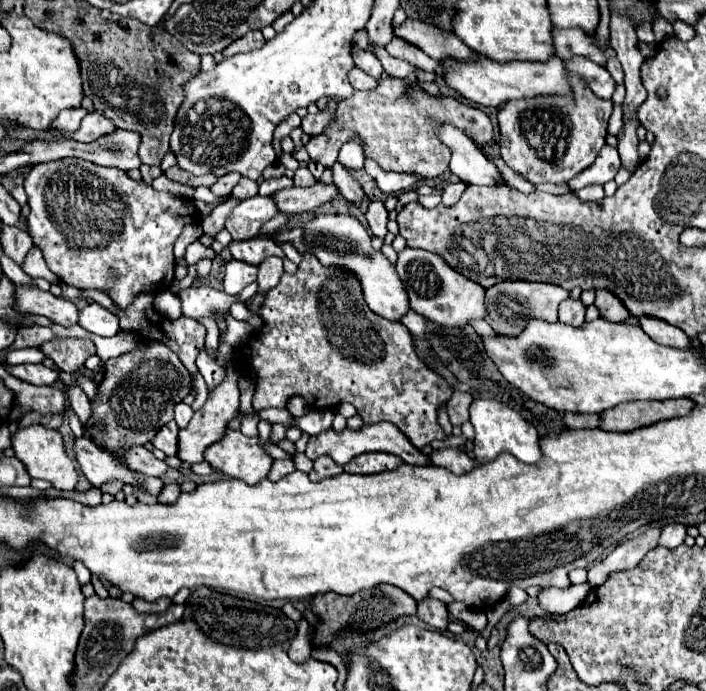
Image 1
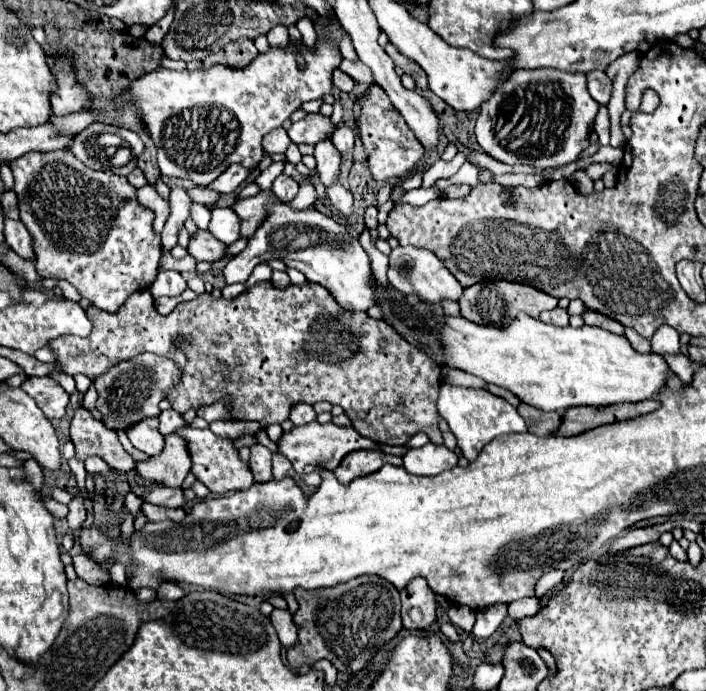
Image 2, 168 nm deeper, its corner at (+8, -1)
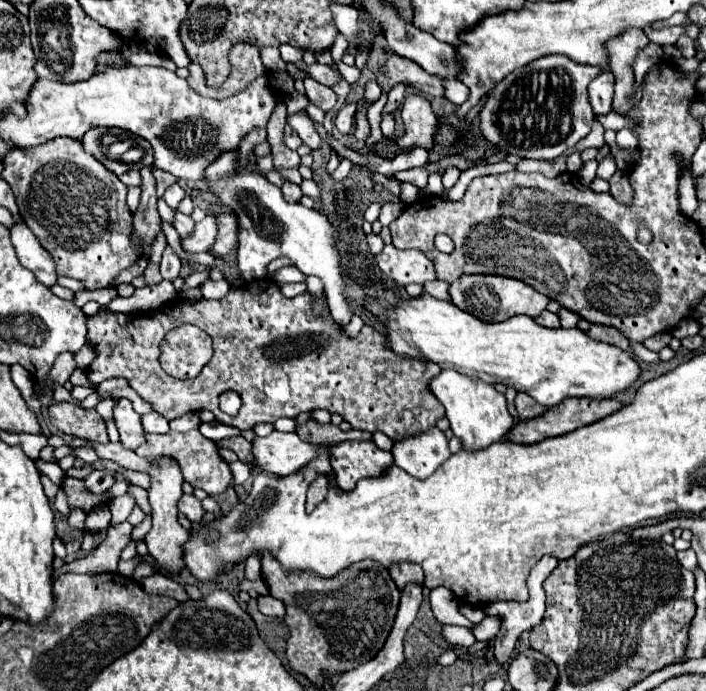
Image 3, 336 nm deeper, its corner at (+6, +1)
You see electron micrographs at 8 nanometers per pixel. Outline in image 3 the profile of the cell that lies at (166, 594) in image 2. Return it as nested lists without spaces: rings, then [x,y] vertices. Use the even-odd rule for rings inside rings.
[[[156,573],[152,577],[146,577],[140,581],[140,585],[148,591],[148,593],[154,593],[154,595],[170,595],[178,601],[186,601],[188,599],[188,593],[184,591],[184,587],[180,583],[176,583],[174,579],[162,575],[162,573]]]

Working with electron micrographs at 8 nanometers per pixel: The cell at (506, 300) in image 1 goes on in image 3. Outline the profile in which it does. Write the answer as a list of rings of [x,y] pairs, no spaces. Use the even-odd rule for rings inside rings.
[[[462,275],[458,281],[454,281],[450,285],[450,297],[458,309],[462,309],[482,321],[488,321],[488,323],[506,321],[520,313],[536,317],[550,303],[550,297],[538,293],[530,285],[526,285],[518,279],[502,277],[502,275]]]

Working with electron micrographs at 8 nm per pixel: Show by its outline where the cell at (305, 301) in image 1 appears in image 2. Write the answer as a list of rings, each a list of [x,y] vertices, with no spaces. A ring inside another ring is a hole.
[[[264,281],[246,289],[236,299],[214,299],[210,293],[202,293],[198,299],[178,305],[170,315],[160,315],[152,303],[150,291],[144,289],[132,293],[120,313],[108,313],[91,305],[86,313],[93,324],[90,337],[60,337],[50,343],[50,349],[56,353],[58,363],[68,375],[82,373],[96,379],[116,363],[150,351],[176,361],[182,369],[182,381],[166,393],[172,409],[178,413],[216,401],[230,401],[234,419],[258,421],[262,427],[268,427],[270,423],[286,421],[290,407],[296,403],[314,405],[318,401],[328,401],[330,405],[340,405],[344,409],[360,435],[378,443],[404,445],[416,433],[426,433],[436,445],[442,443],[442,433],[438,429],[440,415],[436,411],[440,365],[416,347],[412,355],[412,345],[398,337],[398,333],[382,319],[372,319],[362,311],[344,311],[332,299],[328,289],[316,283],[278,289],[270,281]],[[182,335],[186,337],[186,343],[176,349],[174,339]]]

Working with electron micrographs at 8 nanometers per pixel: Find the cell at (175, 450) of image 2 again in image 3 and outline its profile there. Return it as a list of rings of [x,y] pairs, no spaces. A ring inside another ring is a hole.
[[[106,443],[106,445],[92,445],[92,447],[98,453],[98,457],[112,459],[112,461],[120,463],[126,469],[142,471],[142,473],[150,475],[148,497],[150,497],[150,505],[152,505],[152,529],[148,531],[144,541],[148,545],[148,553],[158,561],[160,567],[170,569],[172,573],[180,571],[184,567],[184,563],[182,563],[182,545],[188,541],[188,531],[178,523],[178,507],[176,507],[178,499],[182,497],[182,483],[184,483],[180,465],[172,457],[158,457],[158,459],[138,457],[134,451],[122,447],[122,443]]]

